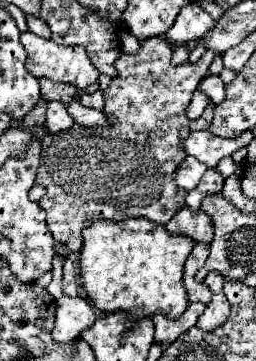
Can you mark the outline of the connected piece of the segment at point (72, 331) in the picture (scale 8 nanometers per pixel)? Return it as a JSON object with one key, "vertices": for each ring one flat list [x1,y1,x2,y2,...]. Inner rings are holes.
{"vertices":[[61,297,55,301,55,327,51,331,57,343,73,343,81,337,81,331,95,323,95,311,83,297]]}

